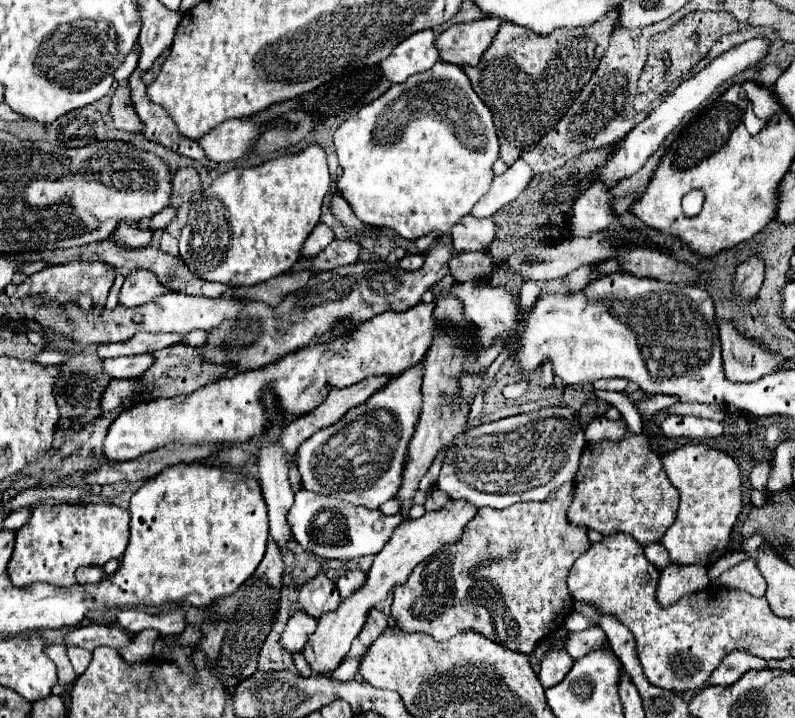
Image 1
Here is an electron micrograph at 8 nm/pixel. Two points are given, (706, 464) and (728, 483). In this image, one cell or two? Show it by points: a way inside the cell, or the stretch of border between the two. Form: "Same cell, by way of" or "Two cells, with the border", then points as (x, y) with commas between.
Same cell, by way of (710, 489)

